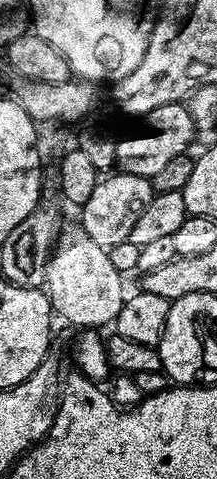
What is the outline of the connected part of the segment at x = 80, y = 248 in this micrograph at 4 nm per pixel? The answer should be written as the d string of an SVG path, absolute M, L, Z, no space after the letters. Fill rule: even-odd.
M82 228L59 235L46 263L48 286L46 293L52 299L52 309L79 328L101 328L115 323L118 312L125 304L124 282L121 272L110 262L108 250L94 244Z

